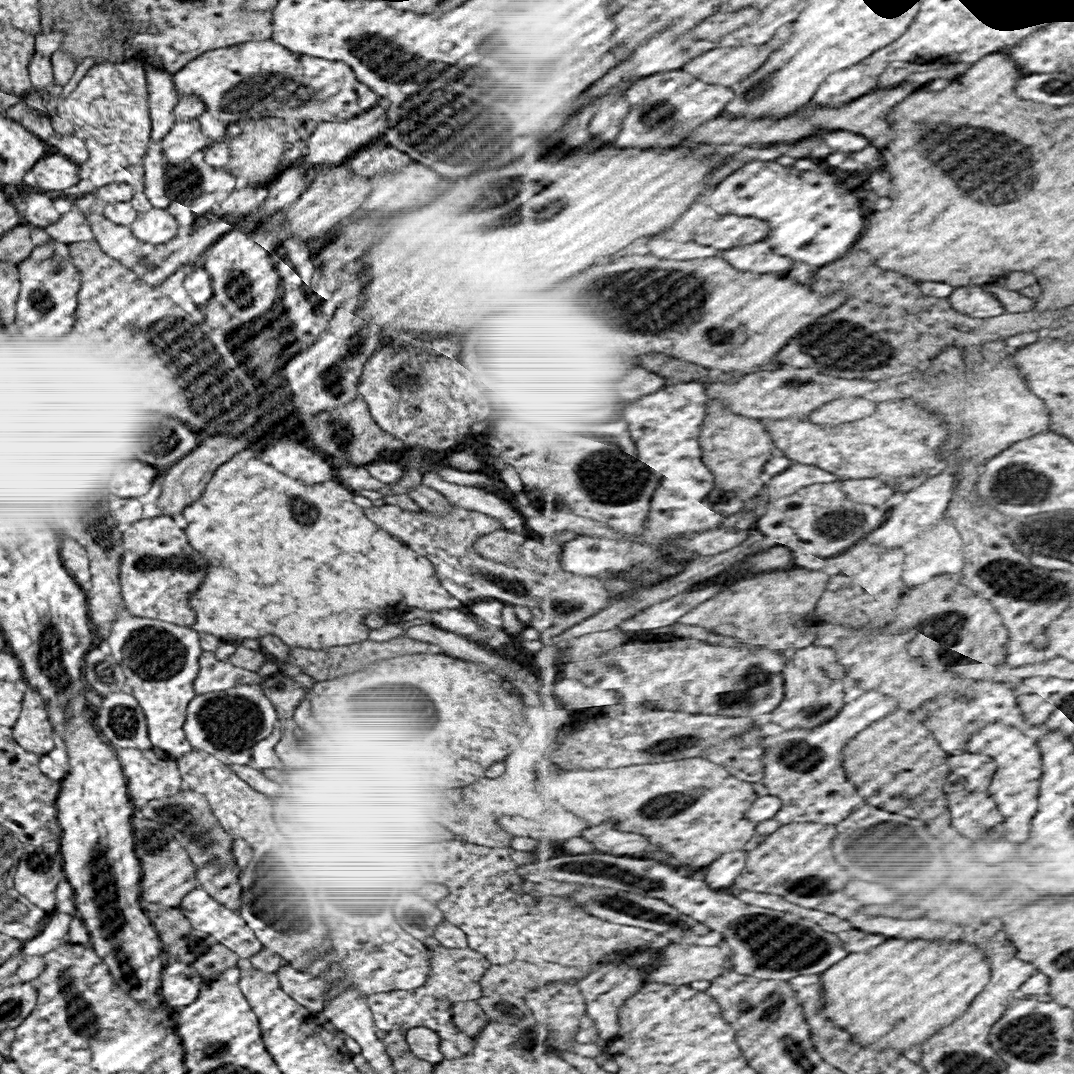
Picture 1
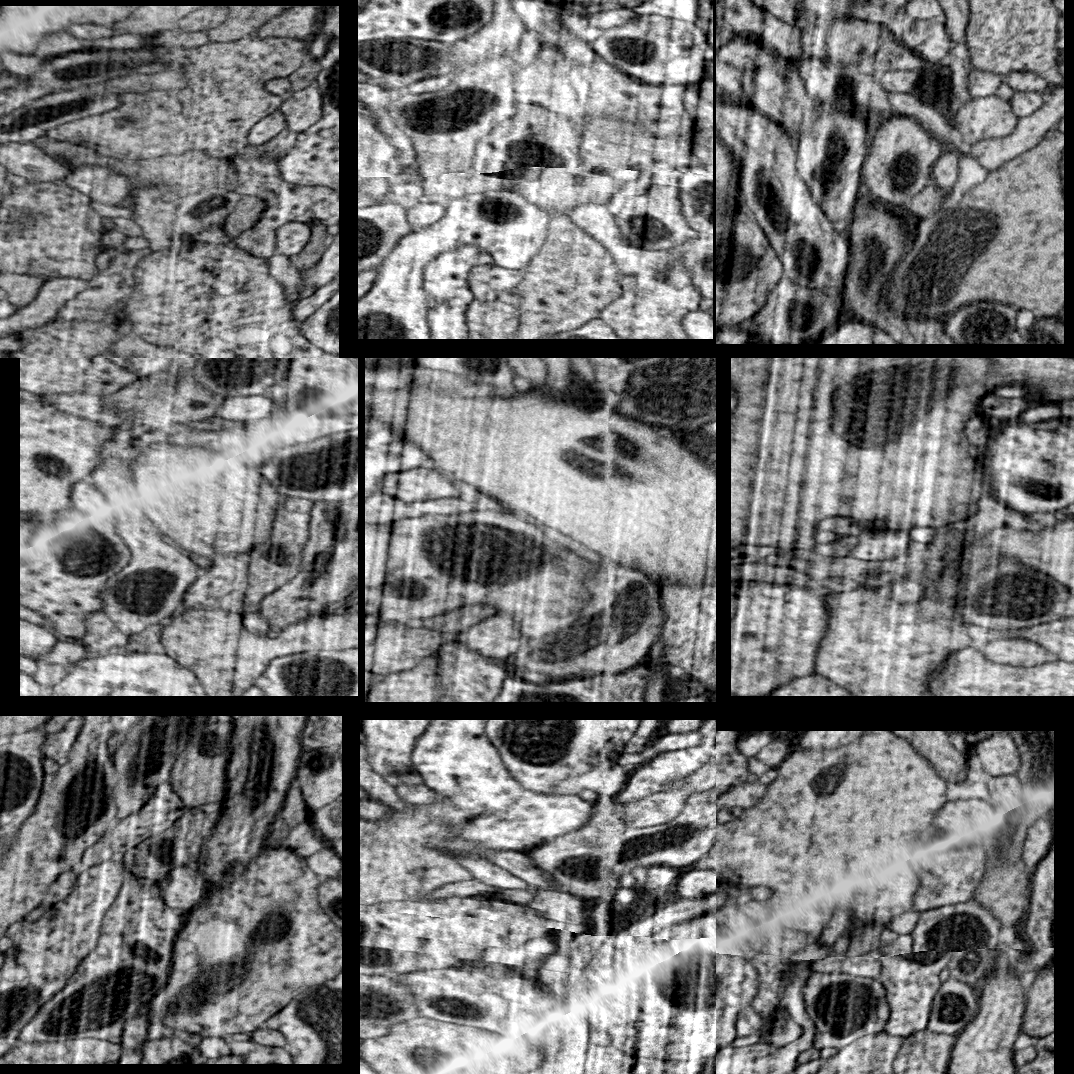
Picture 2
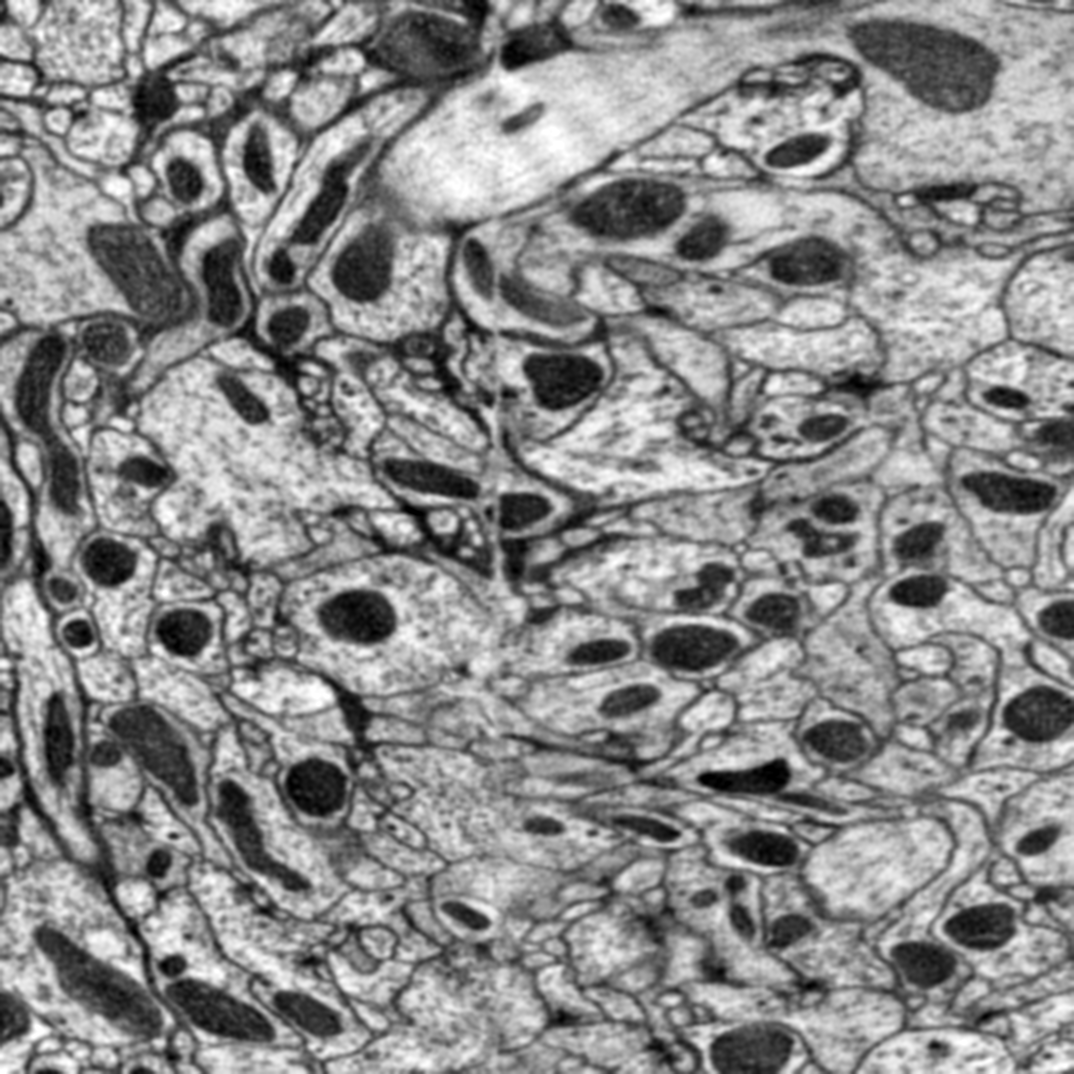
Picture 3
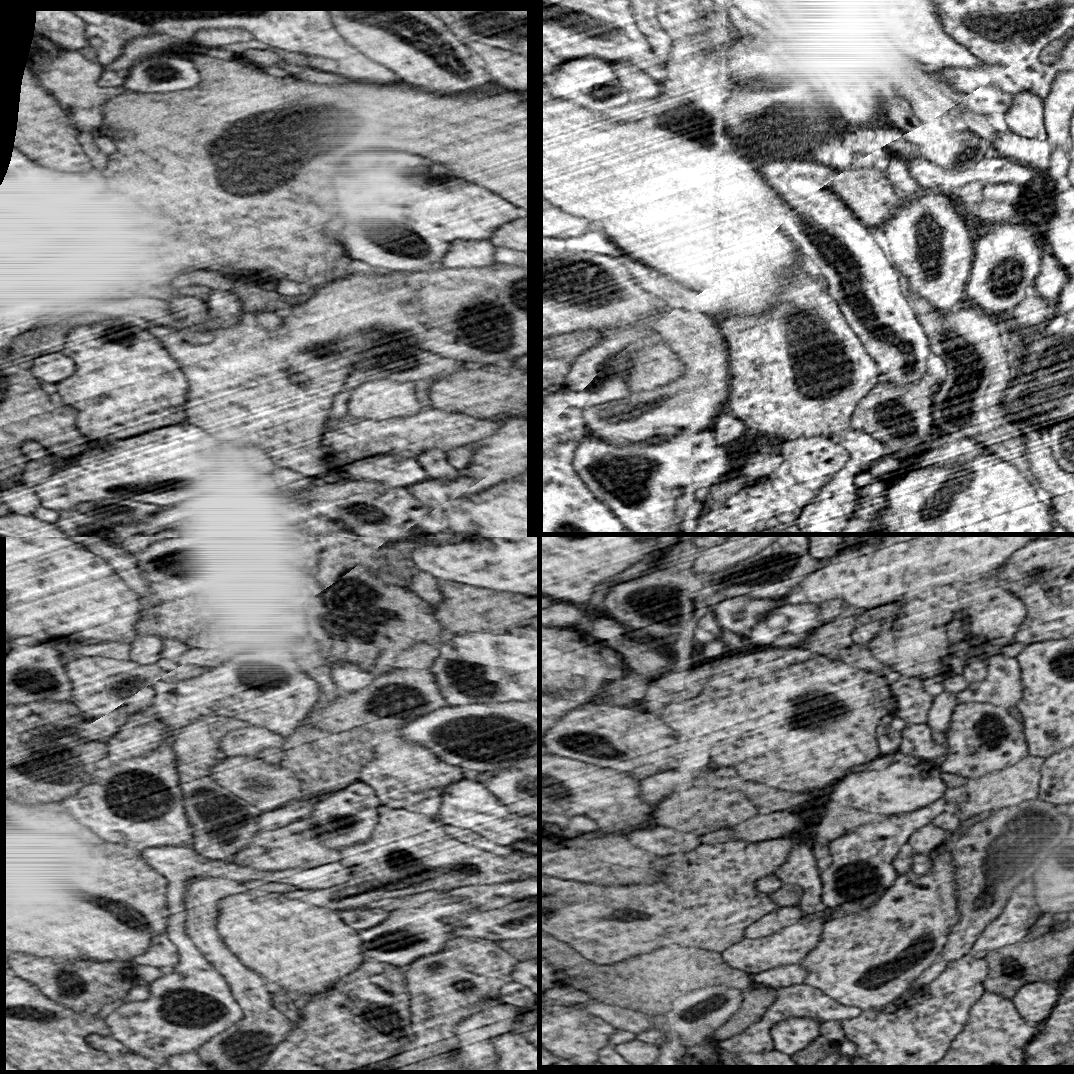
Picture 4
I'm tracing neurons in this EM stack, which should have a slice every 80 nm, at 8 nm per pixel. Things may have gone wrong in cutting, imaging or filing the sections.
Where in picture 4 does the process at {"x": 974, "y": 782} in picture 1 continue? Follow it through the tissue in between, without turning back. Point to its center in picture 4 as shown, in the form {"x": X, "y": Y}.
{"x": 246, "y": 741}

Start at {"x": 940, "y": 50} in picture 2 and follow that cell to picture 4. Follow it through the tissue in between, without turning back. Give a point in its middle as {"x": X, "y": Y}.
{"x": 1036, "y": 154}

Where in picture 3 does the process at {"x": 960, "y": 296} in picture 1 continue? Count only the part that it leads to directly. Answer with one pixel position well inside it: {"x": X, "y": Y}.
{"x": 966, "y": 214}

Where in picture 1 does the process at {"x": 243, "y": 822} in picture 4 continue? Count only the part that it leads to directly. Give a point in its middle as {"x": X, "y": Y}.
{"x": 1016, "y": 785}

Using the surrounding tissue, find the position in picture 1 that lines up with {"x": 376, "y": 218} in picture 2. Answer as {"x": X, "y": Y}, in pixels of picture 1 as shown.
{"x": 1062, "y": 691}

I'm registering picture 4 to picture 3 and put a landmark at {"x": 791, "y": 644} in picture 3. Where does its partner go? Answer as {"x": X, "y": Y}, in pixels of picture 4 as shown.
{"x": 388, "y": 733}

